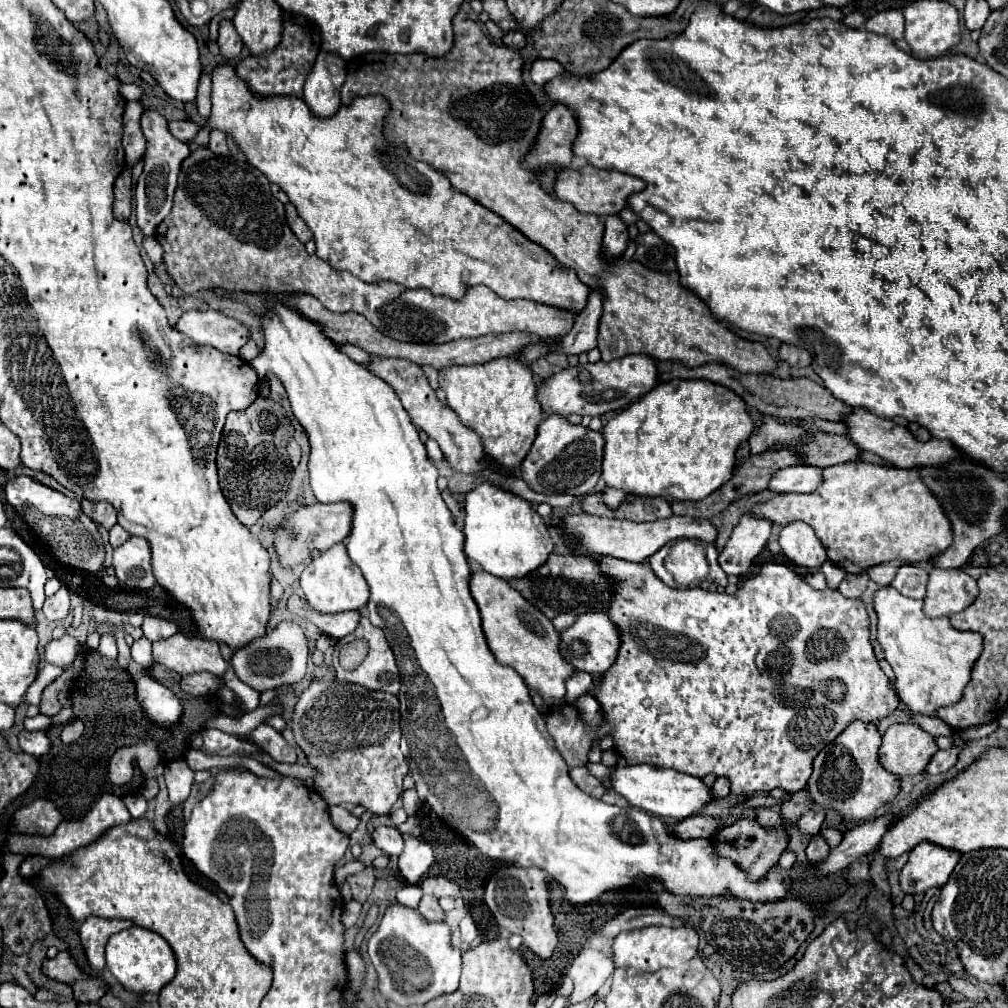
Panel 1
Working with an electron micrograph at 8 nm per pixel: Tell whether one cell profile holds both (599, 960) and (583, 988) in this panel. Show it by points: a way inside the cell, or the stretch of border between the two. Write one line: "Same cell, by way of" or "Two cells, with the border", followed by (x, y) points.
Same cell, by way of (586, 985)

